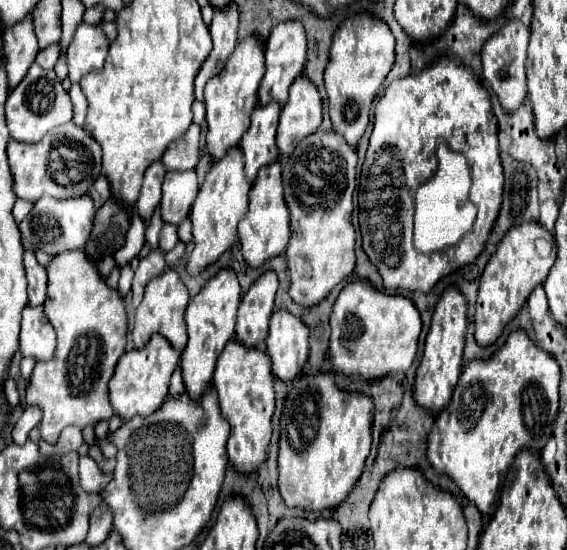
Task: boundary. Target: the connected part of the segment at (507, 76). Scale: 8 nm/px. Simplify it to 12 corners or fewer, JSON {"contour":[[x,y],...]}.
{"contour":[[511,19],[481,49],[483,77],[505,111],[525,85],[529,27]]}

